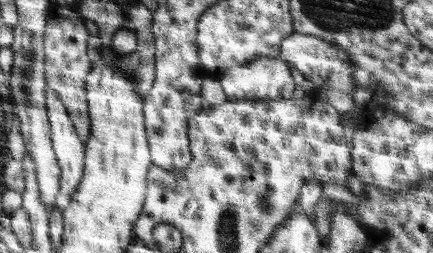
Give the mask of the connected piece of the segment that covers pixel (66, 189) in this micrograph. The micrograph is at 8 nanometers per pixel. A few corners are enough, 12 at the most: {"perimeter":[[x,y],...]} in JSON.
{"perimeter":[[45,85],[53,150],[61,166],[60,196],[82,180],[85,143],[65,103]]}

